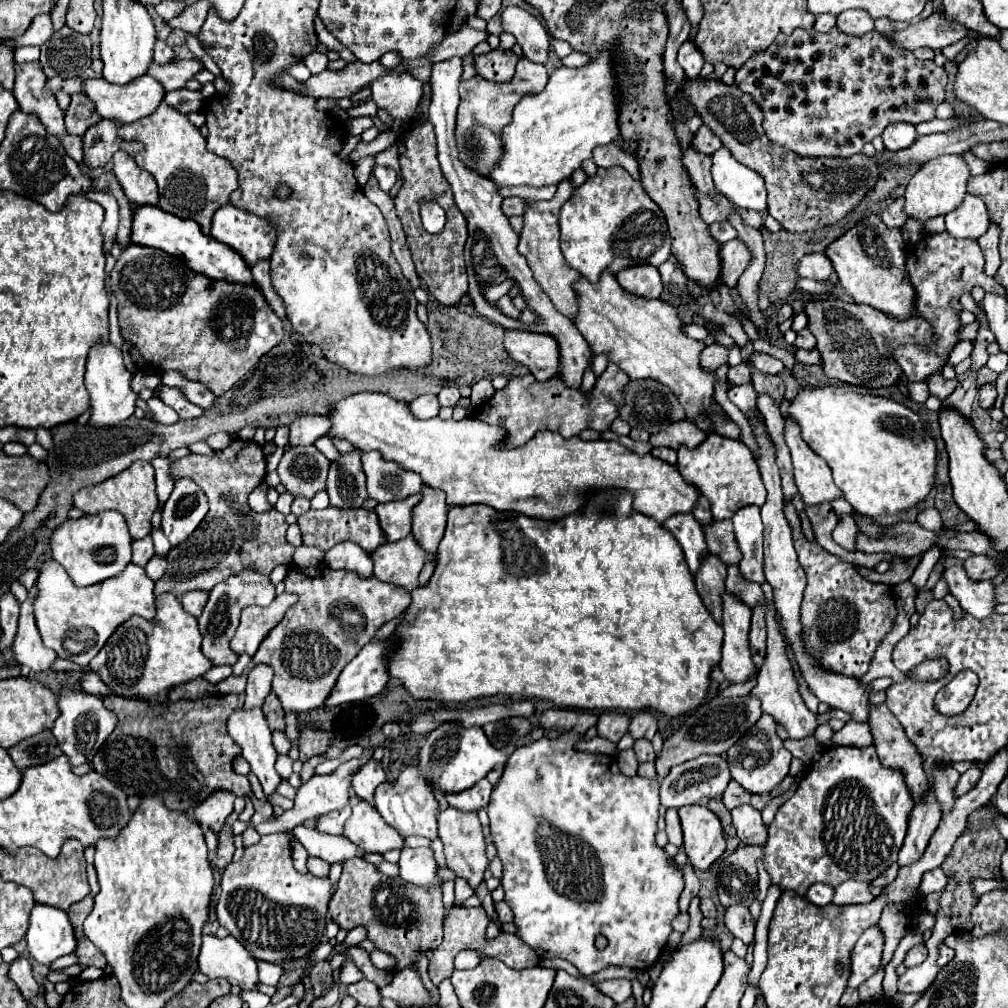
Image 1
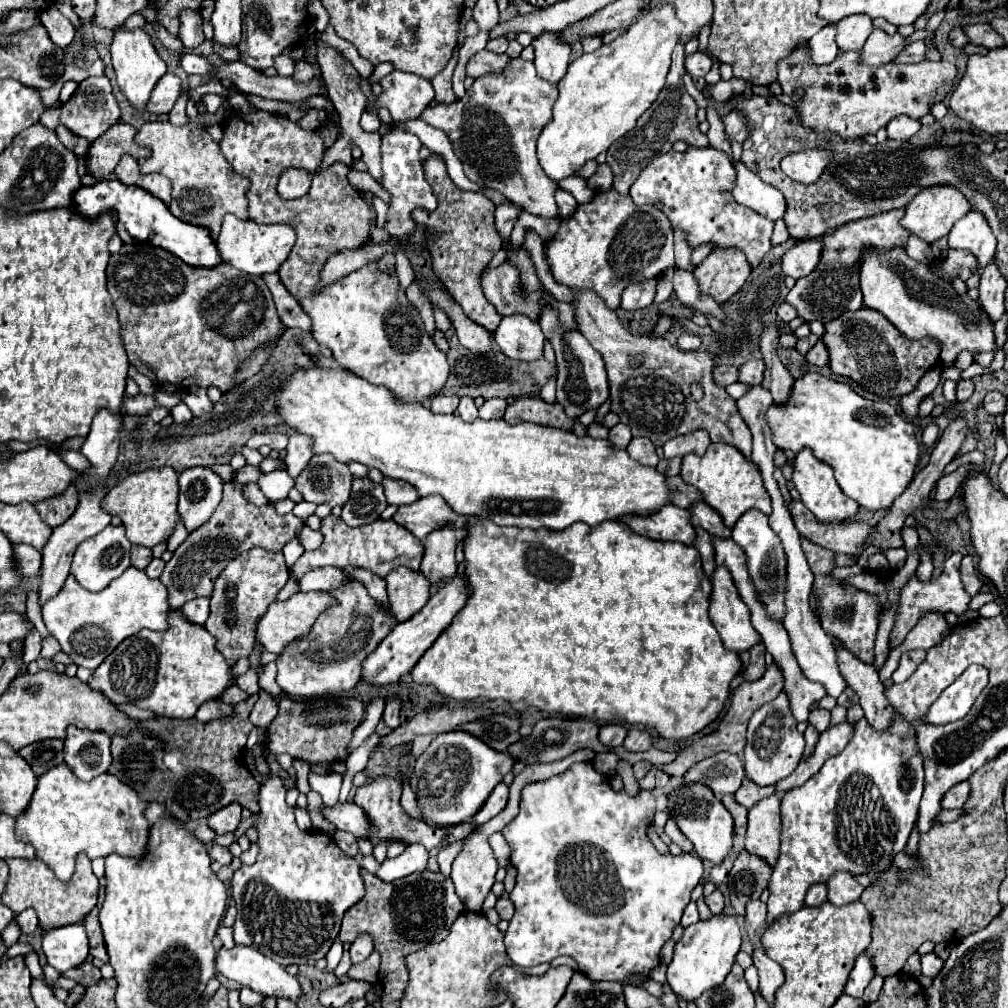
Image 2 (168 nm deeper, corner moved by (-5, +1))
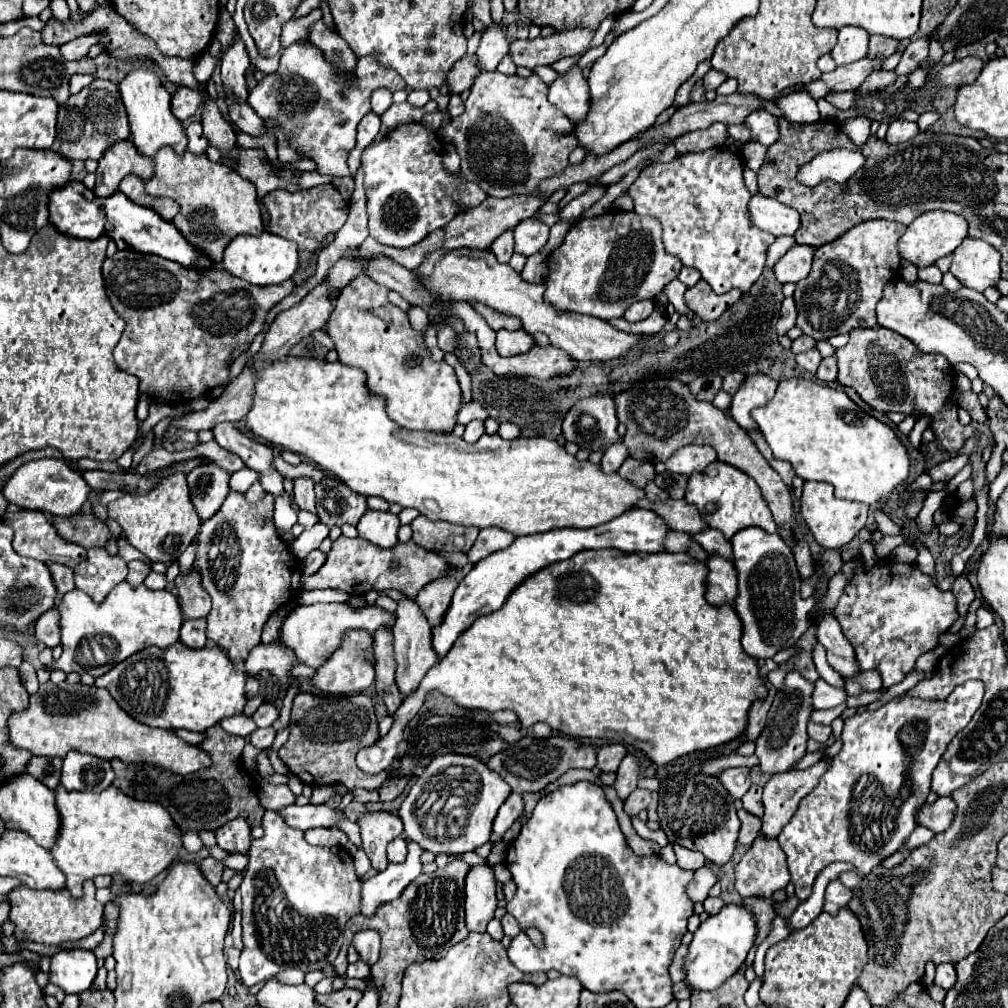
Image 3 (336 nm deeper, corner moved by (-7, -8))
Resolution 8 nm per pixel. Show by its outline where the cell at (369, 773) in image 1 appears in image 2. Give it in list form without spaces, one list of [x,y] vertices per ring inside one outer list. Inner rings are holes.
[[[377,778],[371,784],[365,784],[361,788],[357,788],[353,802],[357,802],[357,806],[363,808],[367,820],[369,820],[369,840],[375,844],[379,842],[389,842],[389,840],[401,840],[405,844],[411,842],[419,842],[423,844],[427,850],[431,848],[441,848],[445,844],[445,840],[449,838],[449,834],[445,834],[445,830],[441,828],[433,828],[421,820],[411,818],[399,804],[401,798],[401,782],[393,780],[393,778]]]

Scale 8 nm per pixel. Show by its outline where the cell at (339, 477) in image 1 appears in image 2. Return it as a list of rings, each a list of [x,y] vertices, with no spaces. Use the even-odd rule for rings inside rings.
[[[355,478],[353,480],[353,488],[351,488],[351,498],[349,502],[343,506],[343,522],[347,526],[365,526],[365,524],[371,524],[375,520],[381,518],[381,512],[387,508],[387,500],[385,500],[385,494],[383,494],[383,486],[379,484],[373,484],[369,478]]]

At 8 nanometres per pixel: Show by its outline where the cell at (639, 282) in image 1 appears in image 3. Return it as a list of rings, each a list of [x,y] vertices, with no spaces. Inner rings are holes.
[[[643,299],[643,301],[635,301],[635,303],[625,311],[625,319],[631,321],[631,323],[635,323],[635,321],[641,321],[641,319],[647,319],[651,313],[653,313],[653,301]]]

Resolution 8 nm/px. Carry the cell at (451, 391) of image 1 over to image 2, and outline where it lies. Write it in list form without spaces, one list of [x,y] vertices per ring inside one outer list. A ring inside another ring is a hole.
[[[461,398],[461,404],[459,404],[459,416],[465,420],[465,422],[473,422],[477,418],[477,406],[473,404],[473,398]]]

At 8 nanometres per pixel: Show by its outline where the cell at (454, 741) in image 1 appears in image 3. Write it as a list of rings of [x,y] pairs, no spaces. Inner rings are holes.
[[[447,753],[435,757],[411,787],[397,815],[405,825],[405,835],[433,853],[465,853],[489,841],[491,821],[499,805],[509,797],[509,785],[491,771],[487,763],[471,755]]]

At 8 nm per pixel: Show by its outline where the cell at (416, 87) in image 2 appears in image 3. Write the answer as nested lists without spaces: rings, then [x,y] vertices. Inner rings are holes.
[[[411,91],[407,97],[407,103],[411,103],[413,107],[425,107],[429,103],[429,93],[427,91]]]

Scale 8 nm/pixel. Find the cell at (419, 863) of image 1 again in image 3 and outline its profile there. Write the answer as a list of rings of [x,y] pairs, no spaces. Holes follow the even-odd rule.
[[[411,839],[407,841],[407,849],[409,849],[409,853],[403,863],[399,863],[399,865],[389,863],[385,871],[363,881],[363,887],[361,887],[361,897],[363,897],[361,913],[363,915],[375,913],[375,909],[381,903],[387,903],[387,901],[393,901],[395,897],[399,897],[403,893],[403,889],[421,875],[423,849]]]

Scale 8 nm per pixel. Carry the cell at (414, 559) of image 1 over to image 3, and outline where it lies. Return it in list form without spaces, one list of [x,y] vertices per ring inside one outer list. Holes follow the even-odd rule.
[[[403,597],[397,601],[393,633],[395,633],[395,659],[397,659],[395,681],[397,681],[399,691],[403,695],[409,695],[425,677],[425,673],[437,663],[435,653],[431,653],[431,625],[427,623],[427,617],[423,615],[415,599]]]

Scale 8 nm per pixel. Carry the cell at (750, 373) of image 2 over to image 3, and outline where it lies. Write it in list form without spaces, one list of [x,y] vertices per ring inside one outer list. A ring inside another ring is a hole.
[[[729,373],[725,379],[723,379],[723,391],[727,391],[727,393],[735,393],[739,387],[741,387],[741,383],[745,381],[745,375],[743,373]]]

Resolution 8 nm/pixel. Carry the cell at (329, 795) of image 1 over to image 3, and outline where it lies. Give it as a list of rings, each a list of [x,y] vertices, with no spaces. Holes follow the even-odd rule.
[[[235,853],[227,857],[227,859],[223,859],[221,862],[226,868],[241,871],[241,869],[247,867],[247,861],[249,861],[249,855],[247,855],[247,853]],[[237,867],[239,867],[239,869],[237,869]]]

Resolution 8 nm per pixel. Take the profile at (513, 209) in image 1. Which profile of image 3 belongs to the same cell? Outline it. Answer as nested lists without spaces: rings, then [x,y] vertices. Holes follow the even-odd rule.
[[[507,229],[505,233],[501,233],[501,235],[493,241],[491,251],[495,253],[497,261],[509,263],[511,255],[513,255],[513,231],[511,231],[511,229]]]

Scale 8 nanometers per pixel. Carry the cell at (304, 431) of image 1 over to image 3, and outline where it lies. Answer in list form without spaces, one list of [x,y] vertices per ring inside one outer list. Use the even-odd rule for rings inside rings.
[[[297,477],[293,479],[293,495],[299,509],[315,511],[315,493],[313,493],[313,481],[311,477]]]

